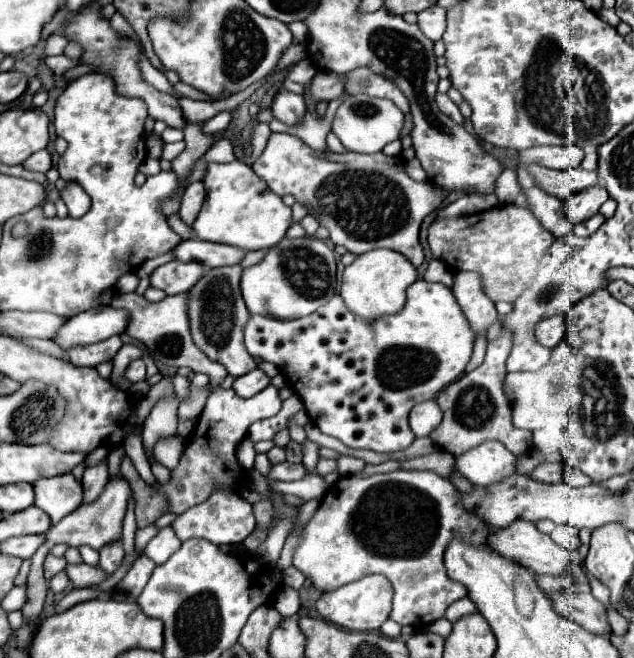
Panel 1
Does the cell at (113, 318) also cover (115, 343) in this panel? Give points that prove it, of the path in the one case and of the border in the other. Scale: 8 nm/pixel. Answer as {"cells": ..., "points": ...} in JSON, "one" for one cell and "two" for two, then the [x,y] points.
{"cells":"two","points":[[66,356],[68,354],[68,350],[74,349],[75,347],[79,348],[87,345],[94,345],[95,343],[106,341],[109,337],[120,335]]}

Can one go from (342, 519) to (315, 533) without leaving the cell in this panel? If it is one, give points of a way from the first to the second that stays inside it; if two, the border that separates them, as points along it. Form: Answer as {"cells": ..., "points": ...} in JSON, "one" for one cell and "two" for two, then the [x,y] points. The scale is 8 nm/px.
{"cells":"one","points":[[328,531]]}

